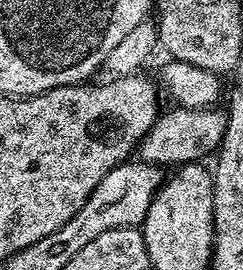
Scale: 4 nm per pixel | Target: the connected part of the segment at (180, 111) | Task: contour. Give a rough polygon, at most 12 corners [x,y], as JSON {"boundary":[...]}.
{"boundary":[[162,110],[141,138],[146,163],[180,165],[212,156],[226,112]]}

